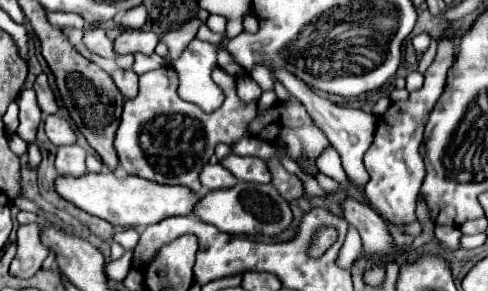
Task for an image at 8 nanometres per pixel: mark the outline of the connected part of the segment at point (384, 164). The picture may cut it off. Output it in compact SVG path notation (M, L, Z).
M441 38L437 56L425 72L423 88L411 92L409 100L391 104L389 110L377 120L375 140L365 154L365 168L369 172L369 182L365 184L365 192L371 204L375 204L379 212L393 224L405 226L415 220L415 200L425 178L425 162L421 156L423 132L433 106L445 92L447 72L455 64L455 54L457 54L457 46L453 38Z

